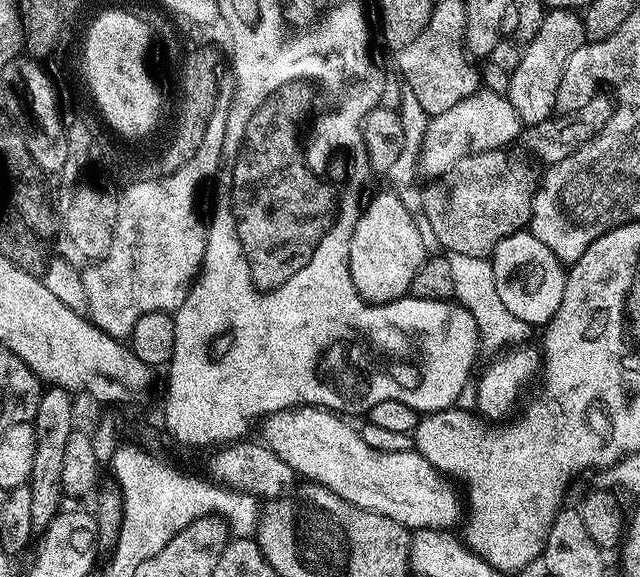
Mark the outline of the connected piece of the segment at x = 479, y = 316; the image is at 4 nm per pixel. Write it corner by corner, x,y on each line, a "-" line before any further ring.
449,253
446,256
448,267
452,270
452,286
454,287
454,300
472,314
478,331
478,342
483,353
513,349
522,346
532,332
531,325
526,324
504,302
500,302
500,294
496,294
494,281
494,266
487,257
473,256
472,254

